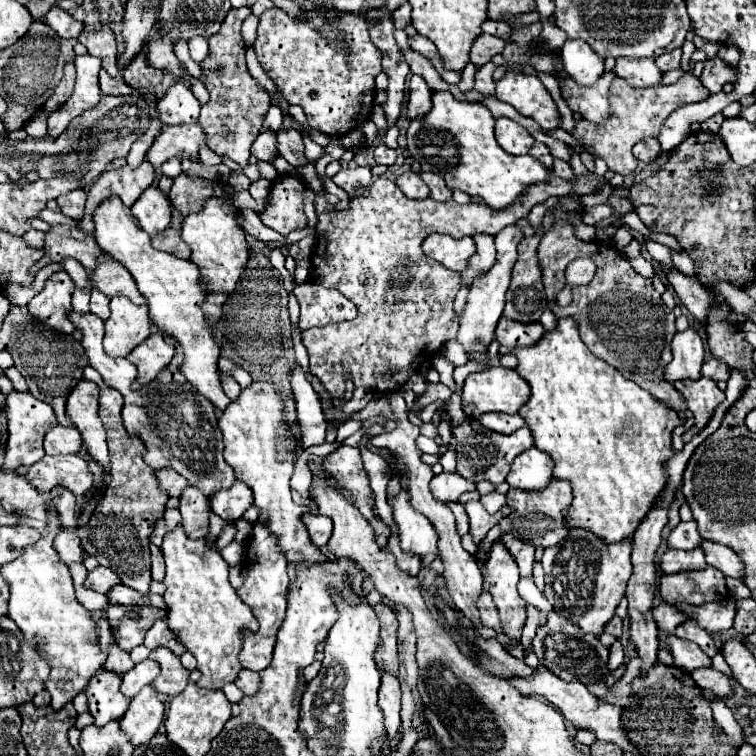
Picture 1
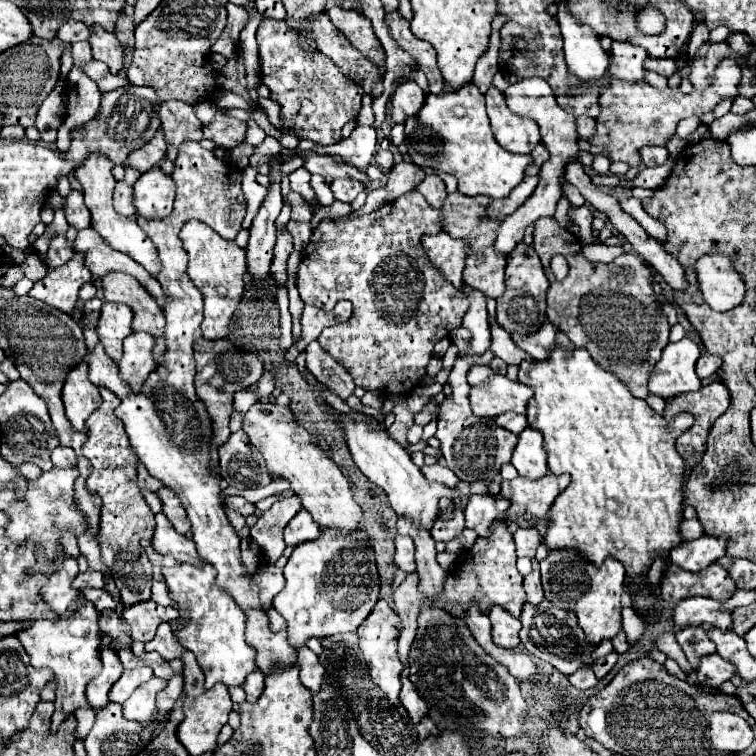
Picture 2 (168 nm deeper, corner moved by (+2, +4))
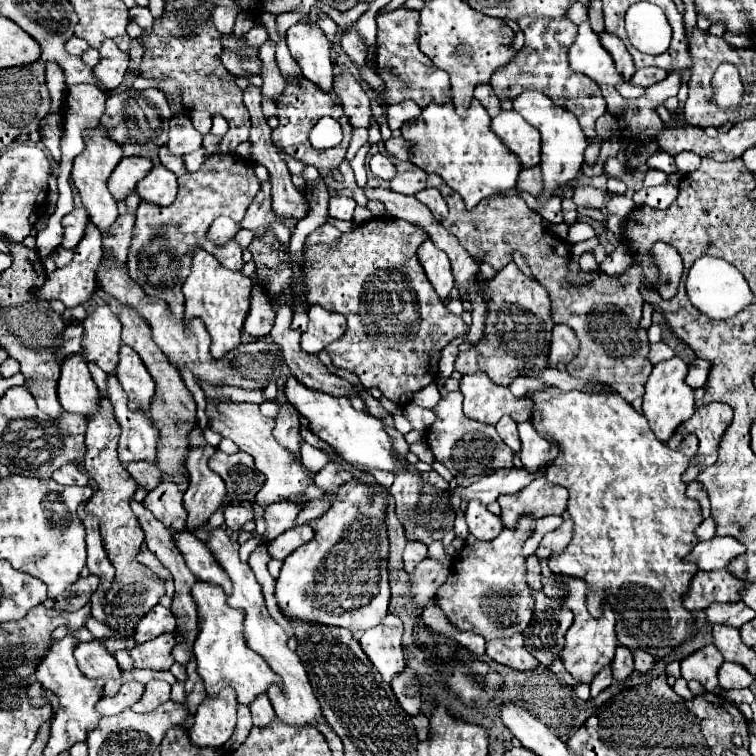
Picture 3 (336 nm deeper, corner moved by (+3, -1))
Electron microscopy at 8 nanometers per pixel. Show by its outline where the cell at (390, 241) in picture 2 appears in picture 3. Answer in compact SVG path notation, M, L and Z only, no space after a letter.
M372 219L368 223L356 225L354 231L344 233L338 245L308 245L304 263L306 299L308 305L320 305L326 311L336 311L346 315L346 333L330 343L324 351L330 355L334 367L348 369L356 373L366 389L380 389L386 399L396 405L406 405L412 401L414 393L436 381L440 351L454 337L468 333L468 325L460 315L448 311L446 303L432 291L420 261L416 259L416 249L426 241L422 227L412 225L404 219Z

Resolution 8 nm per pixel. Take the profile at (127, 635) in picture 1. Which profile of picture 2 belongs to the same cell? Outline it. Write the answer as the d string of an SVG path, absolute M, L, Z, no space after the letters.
M153 600L141 602L137 606L125 608L123 618L131 626L131 636L137 642L149 642L153 640L157 626L161 622L171 622L179 616L179 610L173 606L159 606Z

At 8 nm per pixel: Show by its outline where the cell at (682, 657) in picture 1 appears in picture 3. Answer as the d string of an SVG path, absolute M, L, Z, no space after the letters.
M724 661L722 667L718 669L718 683L720 683L720 687L724 687L724 689L750 687L752 681L754 681L754 677L748 675L748 671L744 671L744 667L738 667L738 663Z

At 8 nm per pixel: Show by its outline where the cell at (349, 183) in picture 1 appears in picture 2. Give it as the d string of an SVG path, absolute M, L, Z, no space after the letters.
M335 180L331 184L331 192L335 196L335 200L341 200L341 202L347 202L351 204L357 194L361 194L365 188L361 182L355 182L355 180Z

